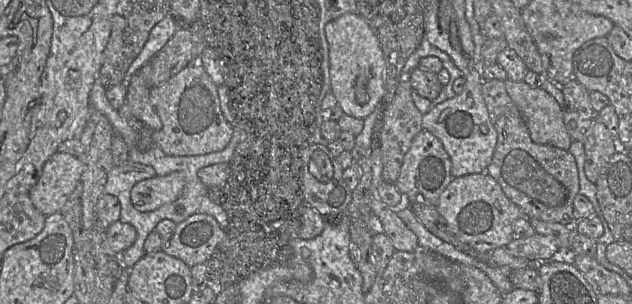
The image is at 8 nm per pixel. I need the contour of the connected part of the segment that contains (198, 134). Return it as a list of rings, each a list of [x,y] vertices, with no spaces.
[[[193,62],[166,82],[151,88],[149,100],[163,124],[160,130],[152,131],[154,144],[171,156],[198,156],[223,150],[232,139],[234,127],[221,111],[217,87],[199,62]]]

